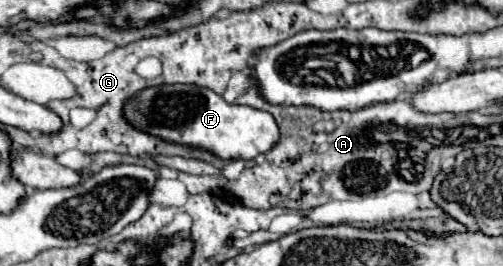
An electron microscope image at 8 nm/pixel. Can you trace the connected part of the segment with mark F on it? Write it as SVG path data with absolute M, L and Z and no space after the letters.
M159 85L139 91L123 105L127 123L143 133L169 143L211 151L219 159L255 159L279 141L279 129L271 113L245 105L227 105L221 95L197 85Z

